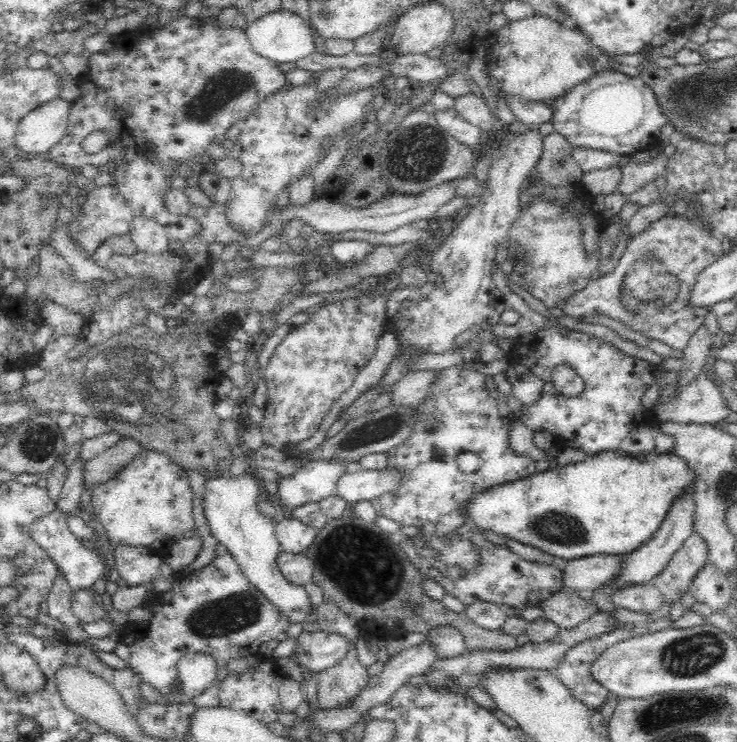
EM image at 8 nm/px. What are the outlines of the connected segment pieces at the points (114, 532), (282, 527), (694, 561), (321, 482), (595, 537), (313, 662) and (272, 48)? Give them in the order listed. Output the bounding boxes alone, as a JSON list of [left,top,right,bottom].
[[90,449,197,552],[275,516,316,554],[649,531,708,619],[265,458,359,509],[462,451,694,562],[295,631,354,673],[245,8,315,63]]

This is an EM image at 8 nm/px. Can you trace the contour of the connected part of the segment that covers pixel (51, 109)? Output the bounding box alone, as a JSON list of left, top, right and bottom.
[16,96,71,156]

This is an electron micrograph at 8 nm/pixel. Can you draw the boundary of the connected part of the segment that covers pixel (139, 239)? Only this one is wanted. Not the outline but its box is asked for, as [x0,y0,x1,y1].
[126,216,171,255]

